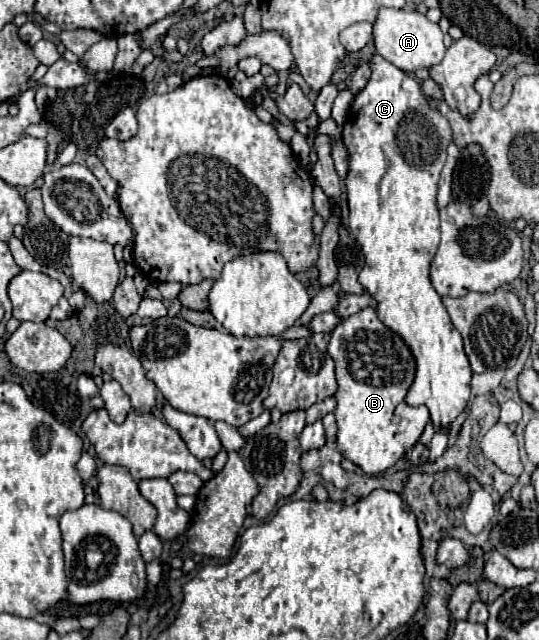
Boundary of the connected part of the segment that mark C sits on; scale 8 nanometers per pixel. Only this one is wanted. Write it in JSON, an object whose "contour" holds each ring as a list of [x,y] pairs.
{"contour":[[[377,54],[373,56],[371,68],[371,80],[355,96],[343,130],[343,144],[349,152],[349,172],[345,178],[349,232],[361,244],[365,256],[359,284],[377,302],[375,310],[379,320],[391,332],[399,334],[415,356],[415,380],[405,396],[405,402],[409,406],[427,406],[435,430],[445,430],[451,428],[457,416],[465,410],[469,400],[469,382],[473,376],[469,360],[463,352],[463,340],[457,328],[451,324],[441,296],[435,292],[429,280],[429,266],[439,246],[439,174],[447,158],[447,144],[453,136],[447,120],[437,110],[427,106],[429,98],[423,96],[419,80],[395,68]]]}

